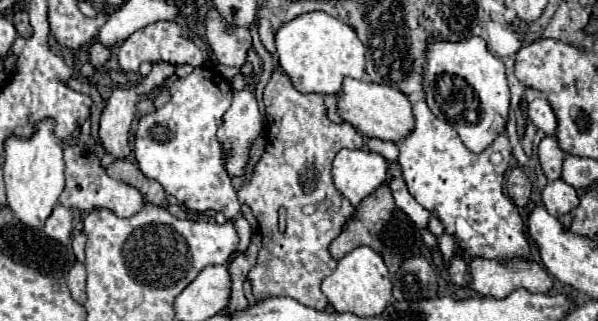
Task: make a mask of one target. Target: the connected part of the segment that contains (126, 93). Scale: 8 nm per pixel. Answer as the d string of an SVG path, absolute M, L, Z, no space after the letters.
M158 62L152 68L152 74L142 80L142 84L132 86L132 88L116 88L102 112L100 118L100 140L102 146L108 154L114 158L126 158L130 154L130 144L128 144L128 134L130 134L130 124L136 116L136 102L144 94L152 94L162 82L174 76L174 66L166 62Z

